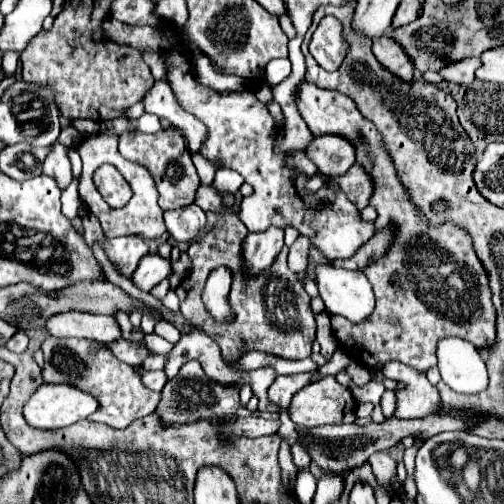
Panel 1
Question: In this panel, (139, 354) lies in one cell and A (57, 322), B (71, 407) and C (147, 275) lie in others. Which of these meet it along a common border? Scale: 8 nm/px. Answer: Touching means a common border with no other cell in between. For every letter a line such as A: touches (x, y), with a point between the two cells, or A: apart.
A: touches (115, 341)
B: apart
C: apart

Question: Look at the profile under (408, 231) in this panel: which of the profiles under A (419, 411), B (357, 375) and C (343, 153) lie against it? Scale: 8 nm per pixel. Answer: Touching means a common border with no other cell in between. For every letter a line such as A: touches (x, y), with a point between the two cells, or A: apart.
A: touches (404, 363)
B: touches (363, 365)
C: touches (344, 138)

